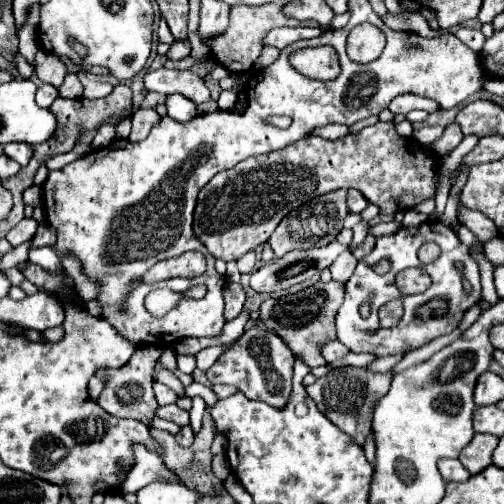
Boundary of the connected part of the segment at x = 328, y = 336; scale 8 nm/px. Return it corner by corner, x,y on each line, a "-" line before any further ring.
330,280
330,282
316,282
302,292
282,296
282,298
268,298
260,306
260,320
266,324
268,330
276,332
294,352
296,358
304,360
310,368
324,366
326,360
320,356
320,348
328,340
336,340
334,318
344,298
344,284

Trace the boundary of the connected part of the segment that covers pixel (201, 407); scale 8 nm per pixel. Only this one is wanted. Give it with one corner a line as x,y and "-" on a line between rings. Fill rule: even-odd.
200,396
192,398
192,408
190,408
190,426
194,428
194,432
200,430
202,426
202,416
204,416
204,410
206,410
206,404

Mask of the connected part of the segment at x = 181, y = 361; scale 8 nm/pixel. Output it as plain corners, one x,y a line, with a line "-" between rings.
176,354
176,362
178,362
178,370
182,370
186,374
192,374
196,370
196,358
194,356

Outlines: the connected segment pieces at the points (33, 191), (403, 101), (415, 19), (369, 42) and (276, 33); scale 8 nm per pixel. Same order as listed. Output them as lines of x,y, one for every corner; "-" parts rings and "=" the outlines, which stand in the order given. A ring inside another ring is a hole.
30,186
24,192
24,204
26,206
34,206
34,208
42,204
42,190
40,190
40,186
=
404,94
394,98
388,106
388,109
394,115
406,115
414,108
420,108
420,110
426,110
426,112
438,112
440,104
436,100
430,100
430,98
422,98
422,96
415,94
=
404,12
402,16
386,14
384,16
384,24
388,28
392,28
392,30
412,30
412,32
426,38
441,36
440,30
431,29
428,22
422,20
422,16
418,16
418,14
408,14
408,12
=
360,24
348,36
348,56
356,62
372,62
384,50
384,34
372,24
=
296,26
296,28
274,28
264,36
264,46
274,46
274,48
284,48
296,40
302,38
316,38
322,34
322,28
308,28
308,26

